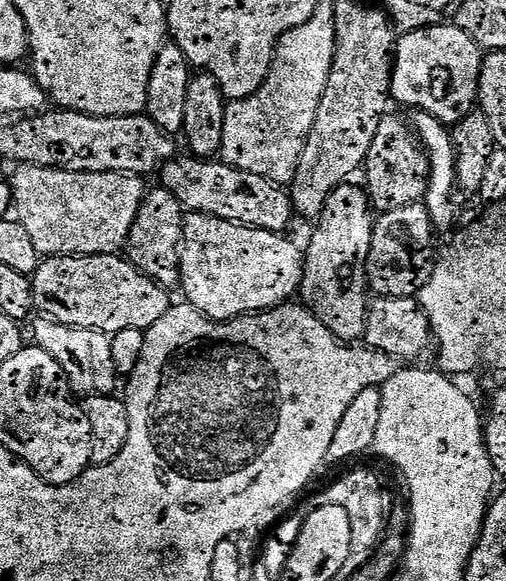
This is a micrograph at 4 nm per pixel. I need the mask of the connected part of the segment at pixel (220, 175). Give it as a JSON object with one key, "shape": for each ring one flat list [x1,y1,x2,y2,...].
{"shape":[[174,156,160,167,161,174,160,189,171,192,171,196,175,196,175,200,179,200,179,204,188,211,189,214,206,214,207,216,215,216,219,220,227,220,234,222,240,226,253,226,256,230,272,230,274,232,284,231,285,225,292,218,295,218,292,197,288,193,285,194,280,185,271,180,267,180,258,174,248,174,246,170,241,170,238,166,229,166,220,160,206,160,196,156,188,156,189,158,180,158]]}

